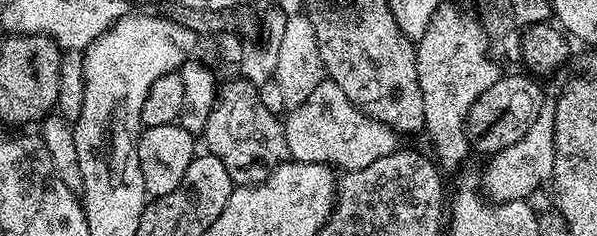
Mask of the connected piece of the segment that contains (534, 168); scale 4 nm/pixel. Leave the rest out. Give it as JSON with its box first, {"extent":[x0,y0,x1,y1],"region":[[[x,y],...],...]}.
{"extent":[483,102,555,203],"region":[[[544,102],[537,121],[529,128],[529,133],[521,141],[501,149],[486,160],[487,168],[483,171],[483,187],[488,200],[504,203],[513,199],[527,199],[542,185],[548,182],[553,173],[555,160],[555,104]]]}

